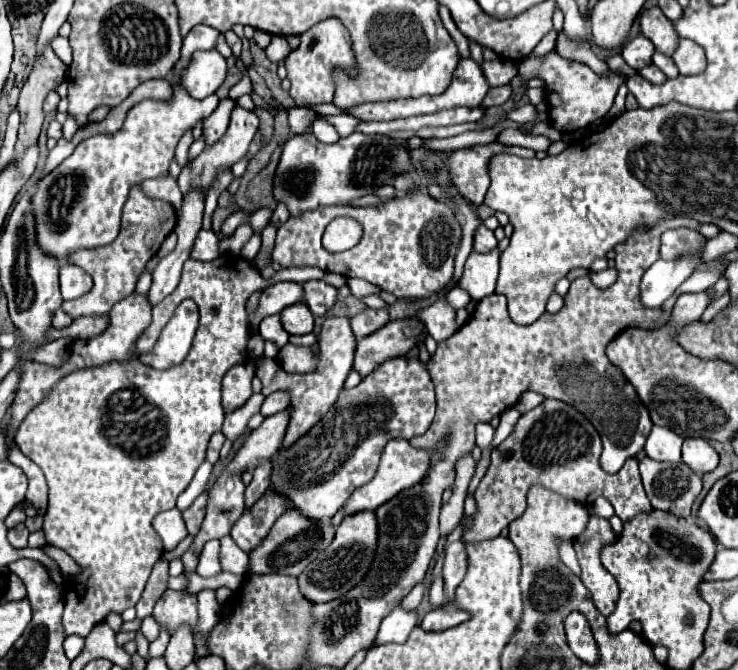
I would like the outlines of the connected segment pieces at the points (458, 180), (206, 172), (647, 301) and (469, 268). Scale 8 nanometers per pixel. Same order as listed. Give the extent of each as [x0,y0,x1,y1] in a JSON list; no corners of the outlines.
[[448,143,536,205],[178,105,258,193],[642,257,700,307],[460,247,500,301]]

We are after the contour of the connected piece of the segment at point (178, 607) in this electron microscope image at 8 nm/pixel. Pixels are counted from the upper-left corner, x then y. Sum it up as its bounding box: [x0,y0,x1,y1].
[154,591,198,631]

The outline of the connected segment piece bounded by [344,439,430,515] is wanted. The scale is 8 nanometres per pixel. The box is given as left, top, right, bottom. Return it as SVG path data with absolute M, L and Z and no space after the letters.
M392 439L392 443L388 443L386 449L384 449L384 453L382 453L382 459L380 459L376 475L366 485L358 487L350 495L350 499L344 505L344 513L346 515L354 515L354 513L360 513L360 511L376 511L382 503L386 503L388 499L392 499L394 495L398 495L402 489L408 489L414 483L418 483L420 479L424 479L428 467L430 467L430 453L416 451L404 439Z

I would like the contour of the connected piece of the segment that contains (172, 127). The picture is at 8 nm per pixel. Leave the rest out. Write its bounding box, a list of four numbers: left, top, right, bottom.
[32,25,220,263]

